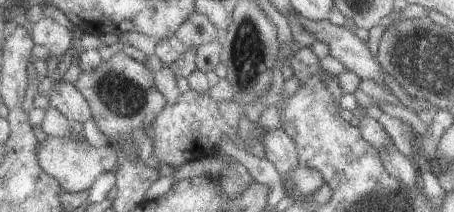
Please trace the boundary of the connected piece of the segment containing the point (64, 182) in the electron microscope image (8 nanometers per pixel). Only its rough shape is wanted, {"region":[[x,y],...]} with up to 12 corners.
{"region":[[49,135],[39,168],[68,193],[116,173],[118,149]]}

